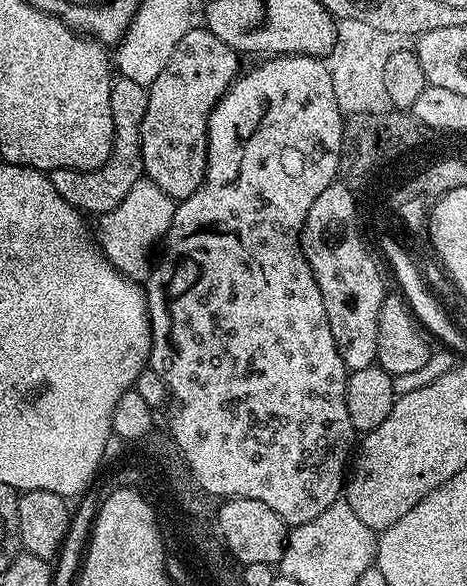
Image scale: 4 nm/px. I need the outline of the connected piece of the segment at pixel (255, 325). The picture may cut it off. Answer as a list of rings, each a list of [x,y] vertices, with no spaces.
[[[295,53],[270,55],[259,61],[262,62],[255,69],[250,69],[247,73],[245,70],[234,78],[230,90],[210,112],[206,136],[206,178],[197,191],[188,195],[188,199],[175,204],[172,223],[161,242],[156,264],[144,282],[146,310],[150,313],[148,365],[164,374],[169,396],[178,400],[178,406],[174,409],[172,436],[179,445],[179,450],[184,453],[197,488],[203,494],[210,496],[211,493],[217,499],[260,499],[260,503],[268,503],[268,507],[272,507],[272,511],[276,511],[276,515],[280,515],[287,526],[293,527],[316,519],[316,515],[328,511],[328,507],[332,507],[332,503],[343,496],[348,462],[356,445],[356,430],[352,427],[346,406],[348,370],[344,359],[340,359],[340,351],[328,323],[328,311],[324,311],[320,287],[312,275],[306,256],[302,254],[302,228],[308,219],[308,211],[312,203],[316,203],[320,191],[335,184],[339,176],[344,116],[337,106],[332,76],[322,57],[305,57],[302,53]]]

